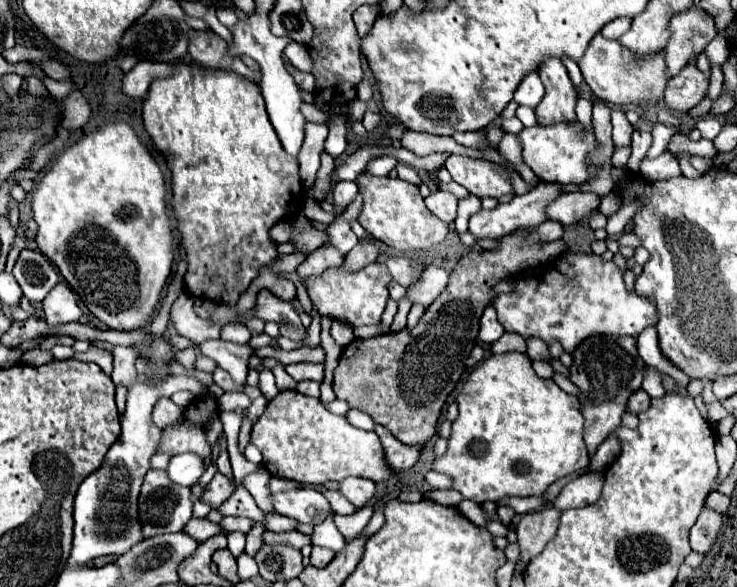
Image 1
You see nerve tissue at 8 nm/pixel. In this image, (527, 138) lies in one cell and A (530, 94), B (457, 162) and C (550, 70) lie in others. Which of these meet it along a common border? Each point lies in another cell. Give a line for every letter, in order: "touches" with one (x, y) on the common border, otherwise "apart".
A: apart
B: apart
C: touches (557, 123)

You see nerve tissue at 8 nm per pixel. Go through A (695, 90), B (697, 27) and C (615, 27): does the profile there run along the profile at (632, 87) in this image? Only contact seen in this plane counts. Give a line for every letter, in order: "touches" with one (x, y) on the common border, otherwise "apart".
A: touches (664, 92)
B: touches (666, 65)
C: touches (607, 38)

